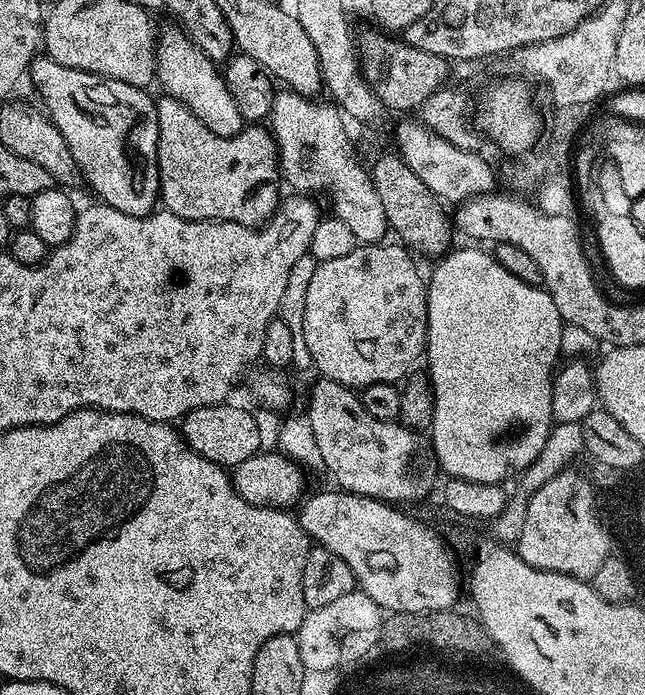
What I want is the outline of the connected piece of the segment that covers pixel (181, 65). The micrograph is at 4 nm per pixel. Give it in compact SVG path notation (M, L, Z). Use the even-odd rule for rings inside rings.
M176 26L171 27L165 32L163 29L156 37L156 80L158 84L164 87L163 91L167 95L182 102L182 106L186 106L194 114L194 118L202 122L206 130L219 136L236 136L239 132L243 132L246 122L238 110L238 102L234 102L234 94L230 94L226 86L221 69L210 58L206 58L206 54L202 54L202 50L183 30Z

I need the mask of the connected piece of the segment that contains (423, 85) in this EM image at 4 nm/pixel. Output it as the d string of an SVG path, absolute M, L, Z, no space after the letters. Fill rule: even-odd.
M382 30L376 32L359 33L358 55L360 57L360 70L364 80L374 90L385 109L393 108L400 114L408 114L411 110L419 110L422 102L430 98L439 88L445 87L448 76L449 61L440 56L426 54L426 50L418 50L410 46L402 38L387 34Z

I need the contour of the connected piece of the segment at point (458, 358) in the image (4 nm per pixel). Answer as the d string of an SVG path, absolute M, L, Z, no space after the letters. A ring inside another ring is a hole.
M480 246L468 247L472 248L453 247L447 254L440 256L435 261L436 269L433 270L432 277L429 275L426 280L428 286L428 342L426 345L428 370L426 370L426 376L431 381L433 394L430 443L436 455L439 471L445 477L466 483L503 485L511 476L519 477L538 458L553 428L551 392L554 373L561 363L560 347L564 344L566 325L564 319L558 314L558 306L554 306L554 298L550 298L550 294L544 287L522 282L522 278L514 278L514 274L510 274L506 266L499 264L491 251L483 252L480 249L483 247Z

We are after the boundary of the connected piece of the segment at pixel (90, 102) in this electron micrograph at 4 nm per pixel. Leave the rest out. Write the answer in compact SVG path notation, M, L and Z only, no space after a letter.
M47 54L37 55L32 61L30 80L31 76L33 86L40 91L39 103L66 138L83 183L88 183L103 203L122 210L122 214L146 216L153 211L152 203L160 200L156 100L138 86L63 68Z

